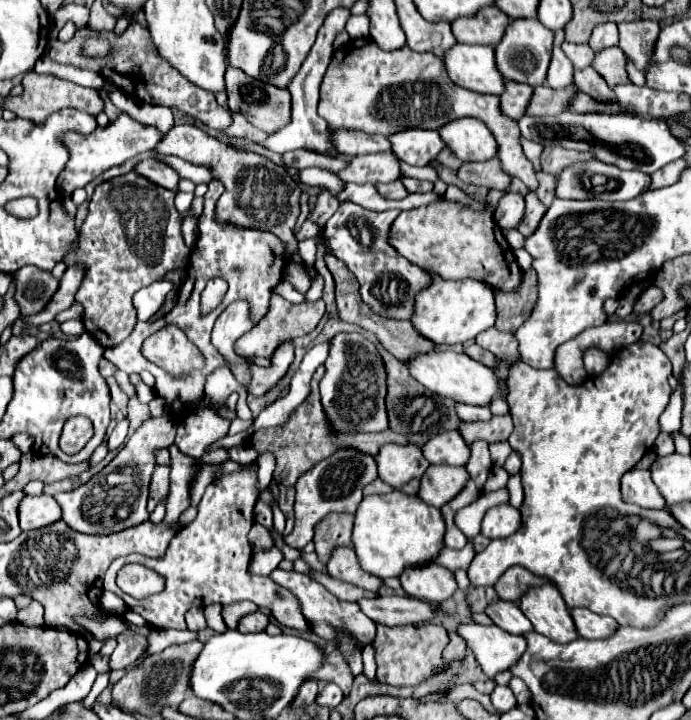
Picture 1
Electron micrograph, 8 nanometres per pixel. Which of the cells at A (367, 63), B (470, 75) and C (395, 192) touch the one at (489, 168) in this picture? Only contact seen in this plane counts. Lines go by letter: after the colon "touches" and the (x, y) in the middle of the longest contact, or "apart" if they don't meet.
A: touches (503, 168)
B: apart
C: apart

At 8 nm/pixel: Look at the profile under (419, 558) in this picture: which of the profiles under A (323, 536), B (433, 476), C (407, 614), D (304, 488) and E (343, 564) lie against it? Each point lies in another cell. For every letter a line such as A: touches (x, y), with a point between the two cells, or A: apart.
A: touches (352, 531)
B: touches (428, 503)
C: apart
D: touches (359, 505)
E: touches (363, 568)

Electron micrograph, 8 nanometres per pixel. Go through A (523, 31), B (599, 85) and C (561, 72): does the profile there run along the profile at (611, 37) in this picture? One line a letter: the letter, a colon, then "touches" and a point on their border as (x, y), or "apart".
A: apart
B: apart
C: apart

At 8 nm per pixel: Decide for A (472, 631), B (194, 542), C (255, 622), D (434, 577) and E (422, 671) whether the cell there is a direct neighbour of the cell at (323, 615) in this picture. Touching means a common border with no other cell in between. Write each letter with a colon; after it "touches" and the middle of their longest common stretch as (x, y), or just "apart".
A: apart
B: touches (294, 596)
C: apart
D: apart
E: touches (375, 632)

